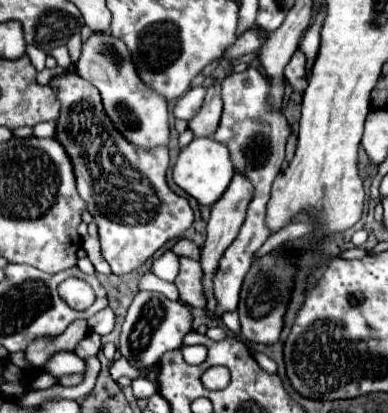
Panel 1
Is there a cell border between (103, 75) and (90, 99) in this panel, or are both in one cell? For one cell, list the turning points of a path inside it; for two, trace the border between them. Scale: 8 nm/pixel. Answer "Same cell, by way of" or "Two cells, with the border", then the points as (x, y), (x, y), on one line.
Two cells, with the border (77, 73), (83, 79), (90, 81), (99, 90), (103, 107), (111, 118), (113, 125), (132, 144), (144, 146), (144, 148), (154, 147)

